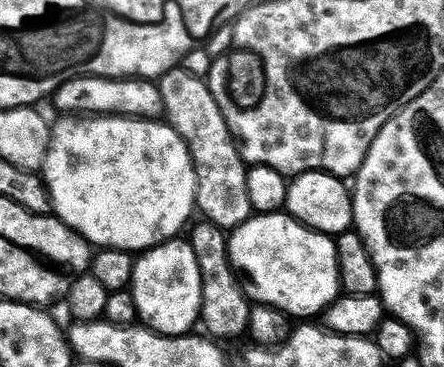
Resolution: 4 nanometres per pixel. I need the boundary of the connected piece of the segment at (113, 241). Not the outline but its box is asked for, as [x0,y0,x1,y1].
[41,115,197,255]

